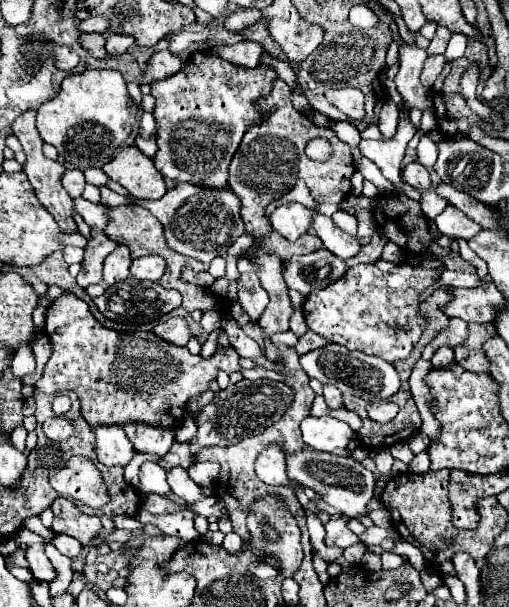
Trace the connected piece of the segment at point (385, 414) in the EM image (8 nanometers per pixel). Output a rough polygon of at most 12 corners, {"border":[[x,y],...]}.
{"border":[[395,403],[369,405],[369,417],[391,421],[397,415]]}

